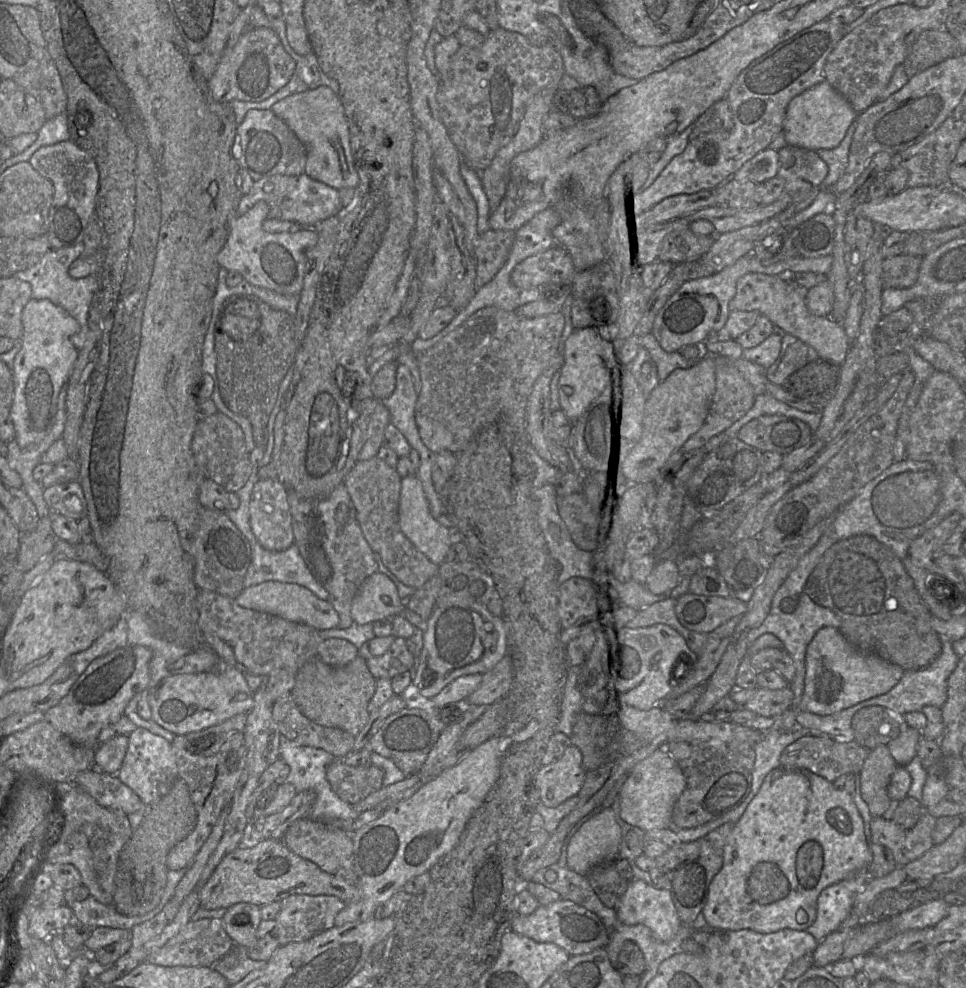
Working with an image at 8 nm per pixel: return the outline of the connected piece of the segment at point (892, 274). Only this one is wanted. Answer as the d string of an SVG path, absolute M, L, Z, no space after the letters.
M899 255L886 258L883 263L883 288L912 287L919 274L922 256Z

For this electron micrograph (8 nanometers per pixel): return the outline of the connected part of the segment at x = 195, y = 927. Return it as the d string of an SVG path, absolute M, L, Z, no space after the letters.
M202 918L190 920L174 937L165 945L150 954L146 961L151 964L173 967L212 967L234 947L235 943L224 929L222 919Z

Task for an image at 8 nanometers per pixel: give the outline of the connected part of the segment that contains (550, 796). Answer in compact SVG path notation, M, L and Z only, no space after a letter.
M569 744L556 761L542 766L534 777L539 800L547 807L556 807L577 796L587 770L582 764L581 751Z

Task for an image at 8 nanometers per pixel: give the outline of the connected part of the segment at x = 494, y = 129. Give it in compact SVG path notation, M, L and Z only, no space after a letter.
M497 27L493 30L489 30L489 34L482 45L478 47L468 47L460 45L457 52L454 54L450 61L450 66L446 72L442 72L439 75L439 87L436 94L436 100L439 107L439 113L447 132L462 155L463 159L474 168L475 170L484 171L493 161L498 150L505 145L512 135L515 133L516 127L520 122L527 105L532 101L532 99L543 90L550 90L552 87L556 88L554 95L558 92L561 87L561 78L564 73L563 61L559 52L551 45L538 45L533 44L524 35Z

